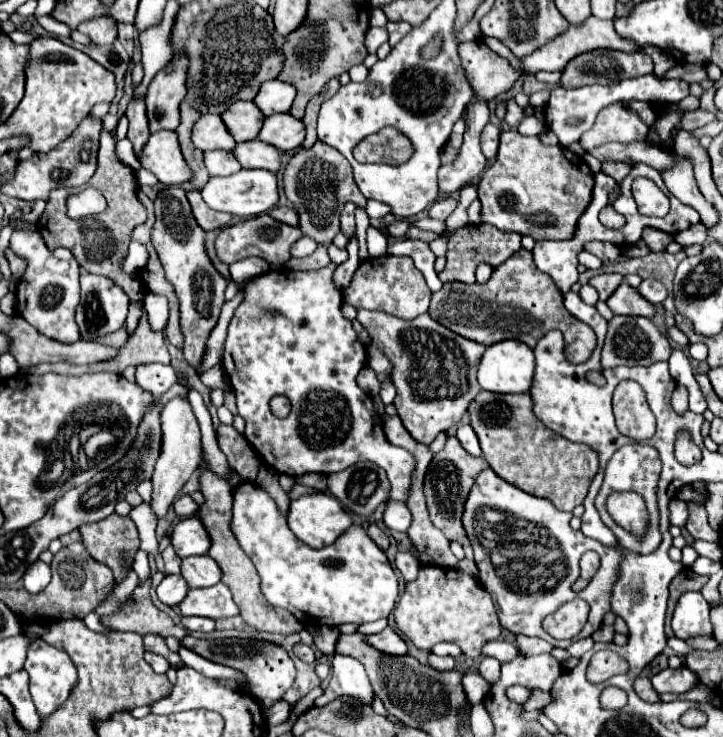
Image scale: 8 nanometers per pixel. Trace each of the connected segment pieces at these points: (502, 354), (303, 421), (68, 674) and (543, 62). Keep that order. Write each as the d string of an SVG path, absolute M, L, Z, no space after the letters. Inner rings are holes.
M502 340L486 348L478 368L478 382L488 392L524 394L532 384L532 372L532 348L516 340Z
M334 264L322 268L322 270L316 270L316 272L294 272L290 268L280 268L280 270L274 270L274 272L266 272L264 276L256 278L254 282L250 282L246 288L244 288L244 300L242 304L236 308L232 320L230 320L230 326L228 326L228 336L226 336L226 344L224 344L224 358L222 358L222 366L228 374L228 380L230 380L230 386L236 394L236 406L238 406L238 414L246 420L246 440L254 446L254 450L262 456L262 460L270 466L274 466L280 474L288 474L288 476L300 476L300 474L308 474L308 472L322 472L322 474L332 474L332 472L340 472L360 460L370 460L378 466L382 466L388 474L388 480L392 484L392 492L390 492L390 498L392 500L406 500L408 496L408 488L410 488L410 474L414 470L414 458L408 450L404 448L398 448L394 444L388 444L386 436L384 436L384 430L382 430L382 422L380 422L380 416L378 412L374 410L372 406L372 398L362 390L358 388L356 384L356 374L366 366L366 346L358 340L354 328L352 328L352 322L346 320L342 316L342 292L332 284L332 272L334 272ZM276 394L284 394L290 404L292 404L292 412L280 420L276 416L270 414L270 408L268 408L268 402L272 396Z
M38 638L30 644L24 670L30 674L30 692L32 692L32 700L34 700L34 706L40 716L48 716L56 708L60 708L60 704L64 704L68 692L72 690L72 684L76 684L76 670L72 668L68 654L58 648L52 648L42 638Z
M590 16L590 20L584 22L584 26L580 28L568 28L564 34L556 36L556 40L550 40L548 44L544 44L540 50L536 50L534 54L522 58L522 68L526 74L536 74L540 70L548 70L548 72L554 72L554 70L564 70L564 64L568 64L572 58L584 54L584 52L592 52L592 50L600 50L600 48L606 48L606 50L620 50L620 52L638 52L640 46L636 46L636 42L632 42L630 38L622 38L616 30L614 30L614 24L608 22L608 20L596 20L594 16Z

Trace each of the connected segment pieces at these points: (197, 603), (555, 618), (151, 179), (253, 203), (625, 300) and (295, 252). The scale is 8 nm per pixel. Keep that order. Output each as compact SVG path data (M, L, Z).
M218 582L210 588L198 588L190 590L186 598L180 602L182 616L206 616L212 620L236 616L238 606L232 600L232 594L226 584Z
M584 600L564 602L556 612L548 614L542 622L542 628L552 638L574 638L580 634L588 620L588 604Z
M140 168L135 172L135 177L139 187L143 186L153 187L159 183L158 179L154 176L154 174L148 172L143 168Z
M240 170L232 176L224 176L224 178L212 176L202 190L202 198L212 210L252 218L252 216L268 212L276 206L276 202L278 202L276 176L272 172L264 172L264 170Z
M622 282L614 294L606 300L608 308L614 314L624 314L624 316L646 316L652 318L654 314L654 306L644 300L634 288L630 288L626 282Z
M300 238L294 246L292 246L292 256L294 258L302 258L302 256L310 256L316 250L316 242L310 238Z

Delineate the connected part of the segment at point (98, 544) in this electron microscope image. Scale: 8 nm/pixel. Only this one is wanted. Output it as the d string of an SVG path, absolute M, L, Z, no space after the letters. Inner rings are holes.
M112 514L100 522L84 524L80 528L82 542L86 544L92 558L112 568L114 578L120 580L120 552L124 548L138 548L138 530L130 516Z

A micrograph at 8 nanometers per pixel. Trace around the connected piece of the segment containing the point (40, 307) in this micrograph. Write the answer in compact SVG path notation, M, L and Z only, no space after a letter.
M14 232L10 238L10 248L16 256L26 260L26 270L16 284L16 300L18 314L28 320L40 334L56 340L56 338L72 338L62 340L64 344L72 344L80 340L80 330L74 320L74 310L80 302L80 268L76 258L66 248L56 248L54 252L46 248L42 236L38 232Z

